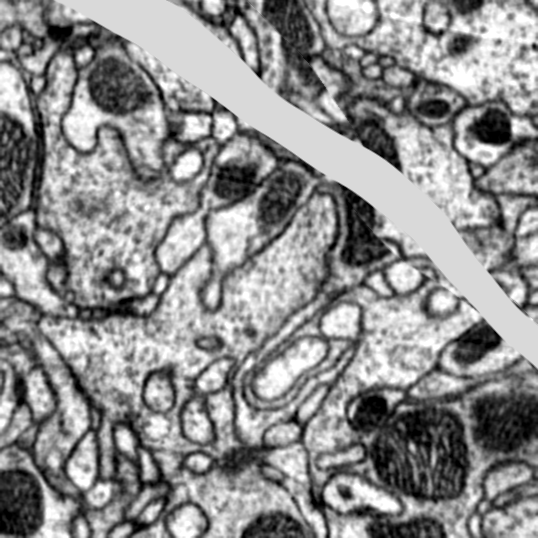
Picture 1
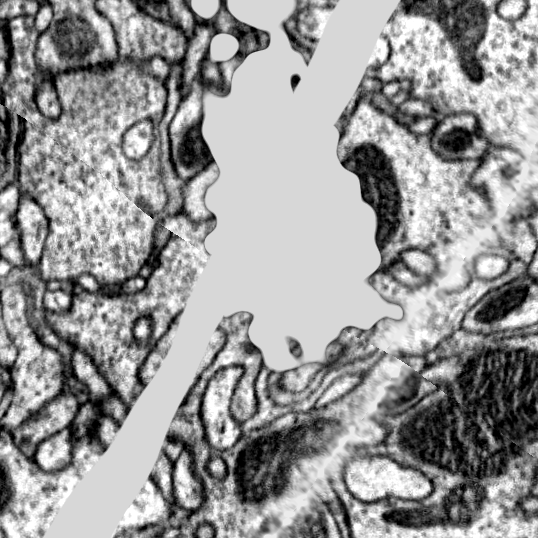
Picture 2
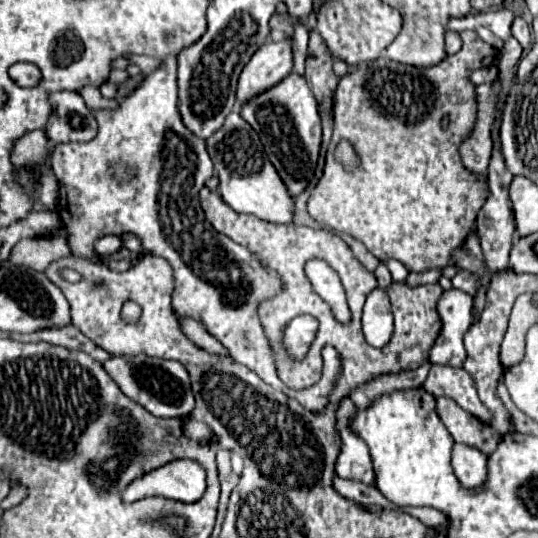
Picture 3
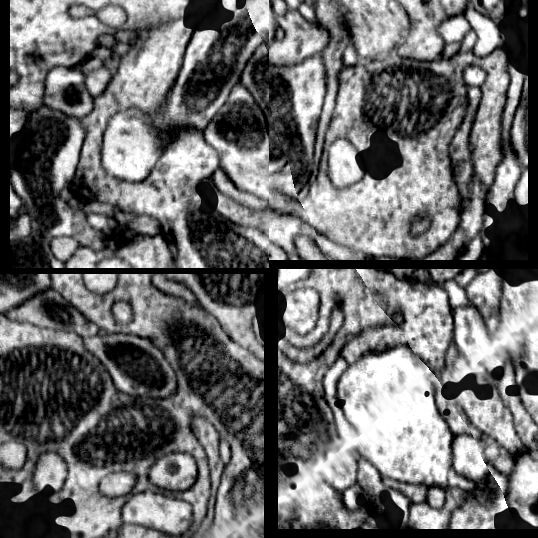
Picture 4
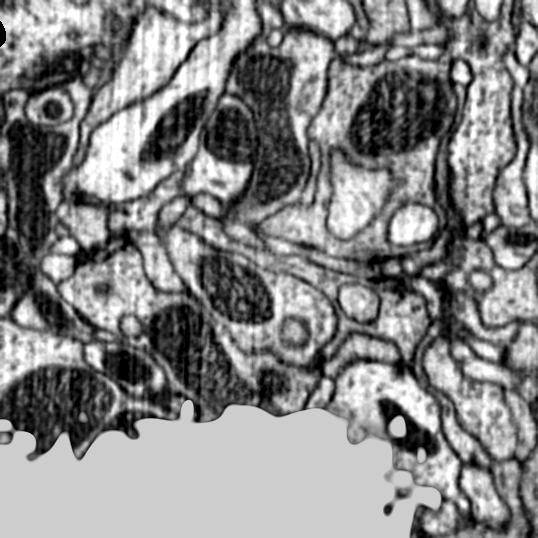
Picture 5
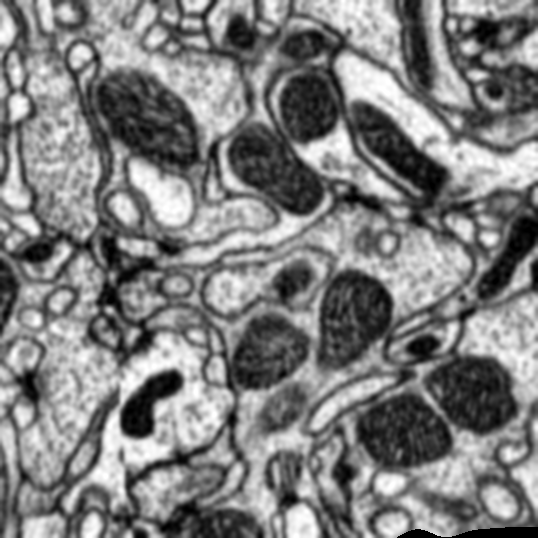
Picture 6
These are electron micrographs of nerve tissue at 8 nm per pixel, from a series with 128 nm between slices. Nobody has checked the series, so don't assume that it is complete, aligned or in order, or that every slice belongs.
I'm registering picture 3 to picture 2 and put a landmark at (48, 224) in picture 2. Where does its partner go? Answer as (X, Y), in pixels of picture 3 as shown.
(477, 219)

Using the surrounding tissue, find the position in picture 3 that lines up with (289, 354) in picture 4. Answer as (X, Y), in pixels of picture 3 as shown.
(282, 381)

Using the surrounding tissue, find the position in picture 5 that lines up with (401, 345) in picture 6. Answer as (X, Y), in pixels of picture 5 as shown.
(133, 362)

